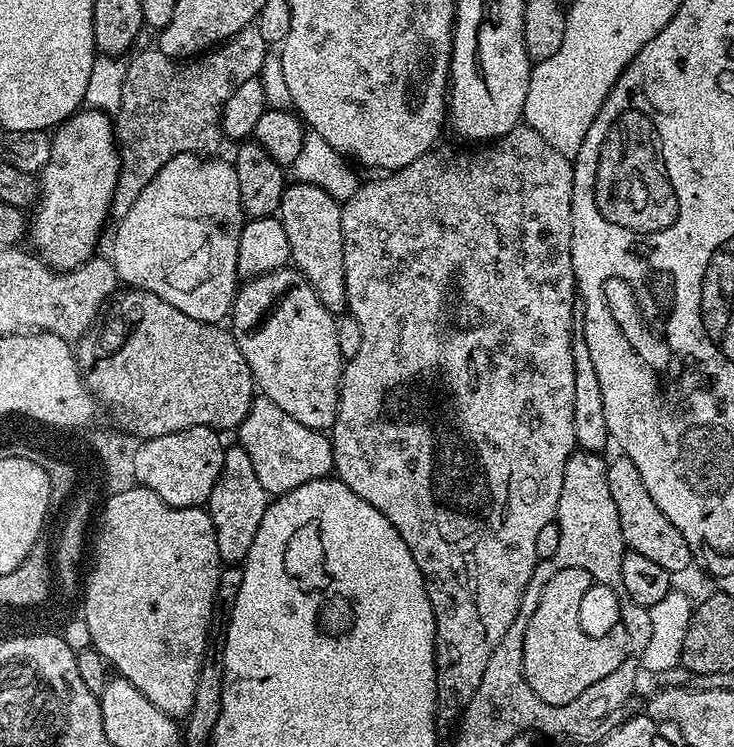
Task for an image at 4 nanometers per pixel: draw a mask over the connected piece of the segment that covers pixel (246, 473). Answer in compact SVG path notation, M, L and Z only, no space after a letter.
M239 446L225 447L222 470L206 505L218 538L218 554L225 565L243 565L269 503L269 494L262 490L262 482L258 482L258 473L254 470L254 462L250 462L250 454L246 454L246 450Z

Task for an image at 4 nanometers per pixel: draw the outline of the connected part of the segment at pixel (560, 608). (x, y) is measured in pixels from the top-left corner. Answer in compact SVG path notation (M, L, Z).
M567 567L552 575L546 585L540 588L537 604L531 609L531 616L523 627L523 672L534 694L548 705L568 705L583 690L589 689L595 682L612 674L629 655L628 635L623 626L616 627L600 637L584 634L578 624L580 598L594 583L592 573L581 567Z

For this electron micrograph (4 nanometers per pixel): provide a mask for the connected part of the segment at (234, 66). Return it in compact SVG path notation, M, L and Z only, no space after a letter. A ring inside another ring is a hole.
M248 25L224 44L195 58L173 58L152 46L128 60L122 82L120 108L114 113L116 147L120 149L120 177L112 199L113 217L119 218L134 206L138 194L174 158L183 152L211 157L222 141L224 103L242 82L257 79L270 55L262 31Z

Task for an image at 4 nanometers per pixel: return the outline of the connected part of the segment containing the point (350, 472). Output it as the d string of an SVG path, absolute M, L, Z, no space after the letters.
M517 126L511 128L504 136L500 136L494 141L485 143L483 146L472 146L469 152L459 152L456 148L437 147L435 150L422 154L410 166L397 168L394 172L381 175L381 180L372 180L361 183L359 188L354 190L350 199L343 201L342 218L342 238L345 242L345 294L347 296L347 311L362 326L362 347L358 354L347 361L343 372L340 374L340 405L336 411L336 421L330 429L330 439L332 442L332 467L335 475L358 498L370 502L374 510L378 510L402 534L402 542L410 550L418 570L424 576L424 585L430 598L430 606L434 610L434 622L436 623L436 727L444 730L451 729L453 725L463 716L466 706L470 706L470 698L474 698L474 690L478 690L482 682L482 673L486 671L486 666L490 662L490 654L494 654L494 646L502 642L502 638L507 632L513 631L516 615L524 604L524 591L530 582L537 566L536 546L538 534L542 531L542 526L553 523L558 510L558 498L562 494L562 474L564 467L573 452L577 451L578 445L574 438L574 354L572 353L572 307L578 298L576 286L576 275L572 265L572 165L573 161L567 156L558 154L538 130L527 126Z

